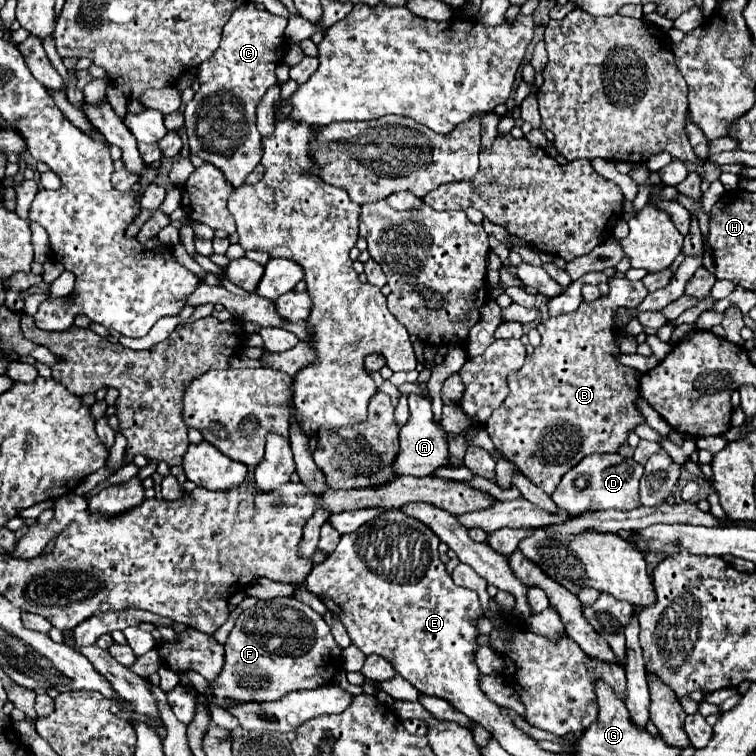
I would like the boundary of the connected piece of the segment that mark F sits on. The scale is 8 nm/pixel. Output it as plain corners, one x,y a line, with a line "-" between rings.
297,598
259,600
237,618
225,642
225,664
217,680
209,682
209,694
219,708
245,702
271,702
293,690
325,686
339,670
341,648
325,620
313,608

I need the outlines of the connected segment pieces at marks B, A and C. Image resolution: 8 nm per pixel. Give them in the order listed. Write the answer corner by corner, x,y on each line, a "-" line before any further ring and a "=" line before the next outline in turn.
611,278
609,292
593,302
581,302
575,312
549,318
537,324
541,334
541,344
527,356
521,370
509,374
509,396
485,422
485,430
493,444
509,458
525,478
533,480
541,490
551,494
561,482
563,474
579,464
585,456
603,452
613,454
623,444
627,444
629,432
635,426
645,424
637,408
639,398
639,378
635,368
627,368
619,362
619,346
615,342
615,316
619,308
637,308
647,296
643,282
631,282
627,278
=
409,394
409,422
401,428
401,450
395,458
393,470
399,476
433,476
437,468
441,466
451,466
451,454
449,454
449,446
447,446
447,432
443,430
443,426
439,426
433,420
433,410
431,410
431,402
423,396
417,394
=
247,2
241,8
237,8
233,12
231,20
223,28
223,40
221,40
219,48
207,62
203,62
199,66
199,84
201,86
183,112
191,154
217,166
225,174
225,180
233,188
241,186
245,182
247,174
261,160
261,134
255,128
255,108
259,106
267,88
271,88
277,82
275,68
281,64
283,52
285,52
285,36
283,36
285,26
287,26
285,18
273,16
267,10
257,10
253,6
253,2

